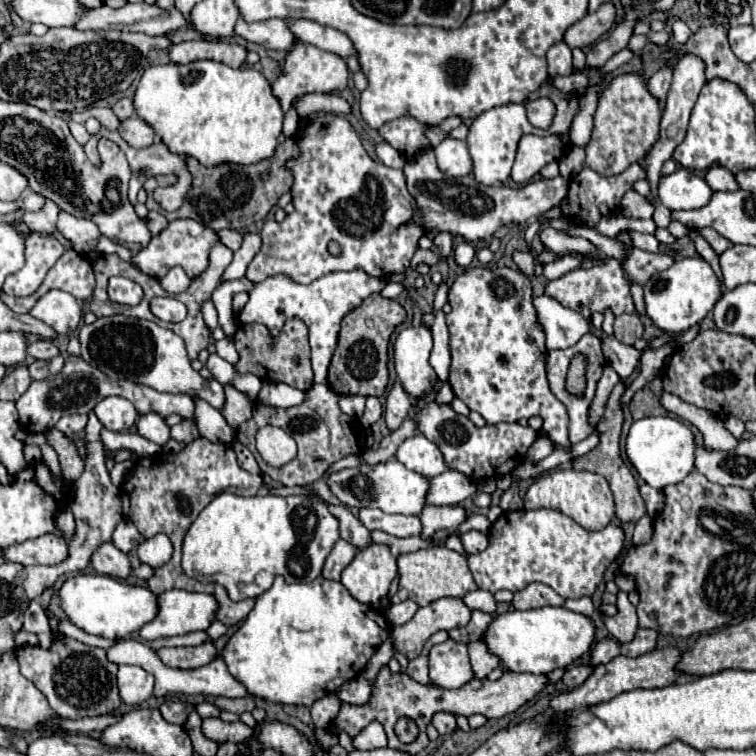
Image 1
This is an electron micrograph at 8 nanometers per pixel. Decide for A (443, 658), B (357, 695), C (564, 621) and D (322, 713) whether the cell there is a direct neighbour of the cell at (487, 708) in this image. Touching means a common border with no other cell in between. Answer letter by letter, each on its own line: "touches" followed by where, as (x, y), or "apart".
A: touches (451, 688)
B: touches (361, 704)
C: touches (526, 672)
D: touches (336, 715)

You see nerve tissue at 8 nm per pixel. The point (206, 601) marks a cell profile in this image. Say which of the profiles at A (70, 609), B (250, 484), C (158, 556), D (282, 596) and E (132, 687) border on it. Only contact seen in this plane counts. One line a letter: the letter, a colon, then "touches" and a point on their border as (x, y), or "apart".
A: touches (153, 617)
B: touches (185, 590)
C: apart
D: apart
E: apart

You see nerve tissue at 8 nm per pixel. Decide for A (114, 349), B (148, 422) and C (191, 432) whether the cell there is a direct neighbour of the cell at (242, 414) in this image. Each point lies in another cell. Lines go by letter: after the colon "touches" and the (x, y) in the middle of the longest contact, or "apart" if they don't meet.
A: touches (225, 398)
B: apart
C: apart

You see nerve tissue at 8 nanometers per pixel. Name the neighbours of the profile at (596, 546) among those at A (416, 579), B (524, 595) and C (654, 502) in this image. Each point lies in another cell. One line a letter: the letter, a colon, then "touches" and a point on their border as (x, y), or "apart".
A: touches (471, 573)
B: touches (546, 585)
C: apart

